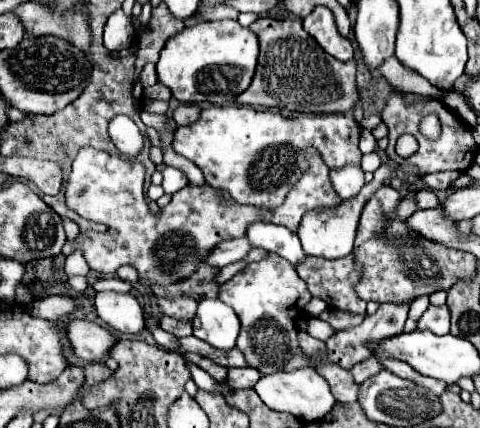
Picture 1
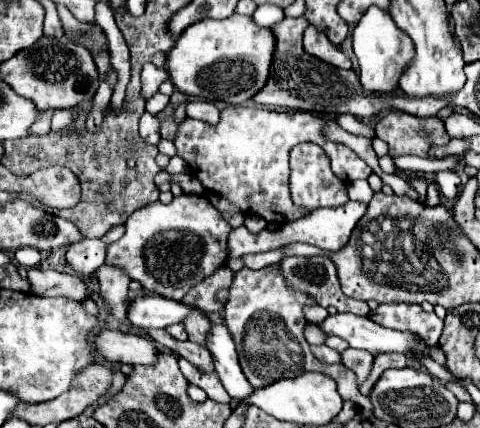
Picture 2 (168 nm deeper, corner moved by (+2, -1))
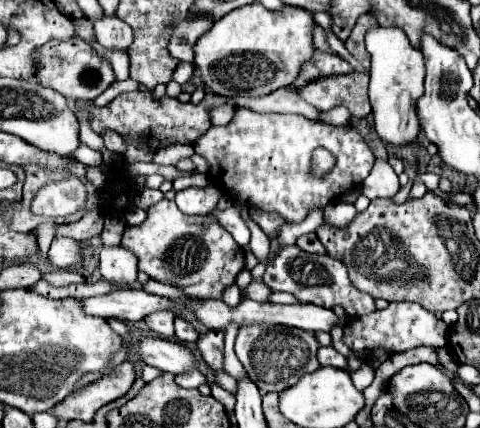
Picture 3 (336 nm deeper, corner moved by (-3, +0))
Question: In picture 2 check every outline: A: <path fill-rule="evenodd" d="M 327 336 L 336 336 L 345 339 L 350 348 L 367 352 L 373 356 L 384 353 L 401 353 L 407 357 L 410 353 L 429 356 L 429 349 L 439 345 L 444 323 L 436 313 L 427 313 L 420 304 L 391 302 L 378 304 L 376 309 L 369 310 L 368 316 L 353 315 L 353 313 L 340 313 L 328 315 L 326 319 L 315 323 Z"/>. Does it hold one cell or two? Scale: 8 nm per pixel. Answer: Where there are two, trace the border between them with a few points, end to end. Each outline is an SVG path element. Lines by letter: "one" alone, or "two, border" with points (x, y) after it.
A: two, border (368, 316), (373, 322), (377, 322), (384, 327), (415, 334), (429, 348)

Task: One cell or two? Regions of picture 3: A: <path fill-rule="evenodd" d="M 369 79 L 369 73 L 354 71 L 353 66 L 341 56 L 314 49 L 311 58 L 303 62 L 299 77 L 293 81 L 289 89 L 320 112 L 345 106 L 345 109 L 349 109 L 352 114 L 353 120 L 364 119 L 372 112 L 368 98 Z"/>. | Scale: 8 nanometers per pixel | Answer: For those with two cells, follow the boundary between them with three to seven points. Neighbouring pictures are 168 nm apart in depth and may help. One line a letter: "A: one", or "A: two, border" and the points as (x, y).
A: two, border (353, 71), (316, 77), (297, 86), (291, 85)

